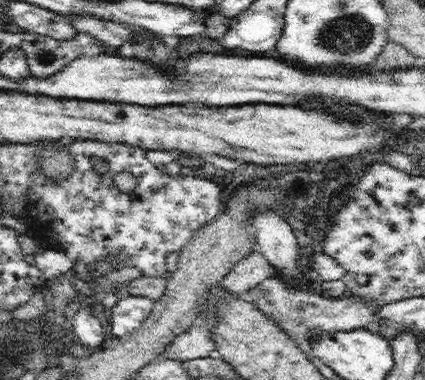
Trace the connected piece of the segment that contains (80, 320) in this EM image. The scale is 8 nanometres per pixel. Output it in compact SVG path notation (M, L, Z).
M84 303L72 320L74 333L83 346L94 351L100 348L105 340L105 332L99 319L93 313L92 306Z

